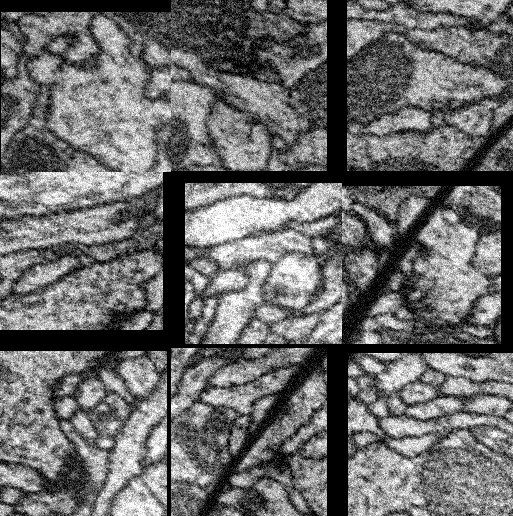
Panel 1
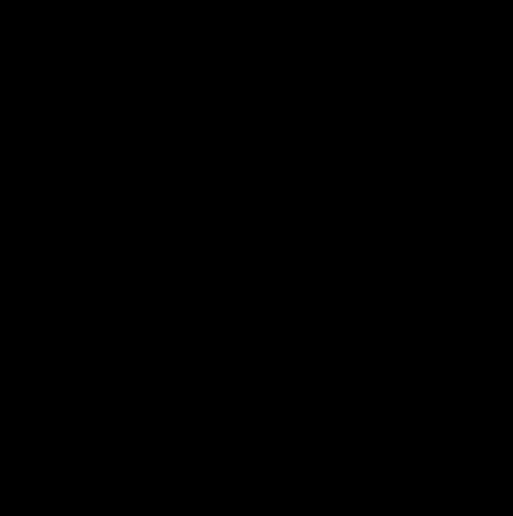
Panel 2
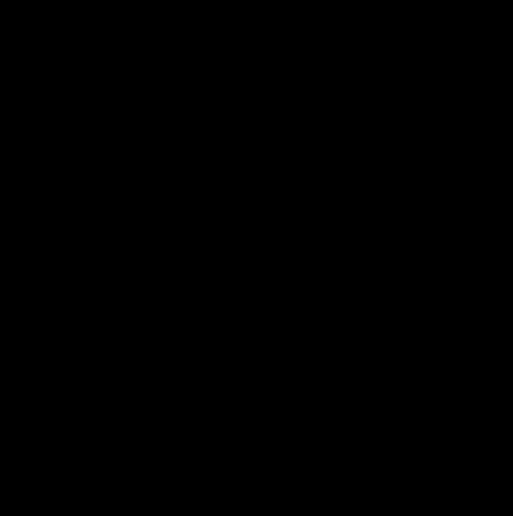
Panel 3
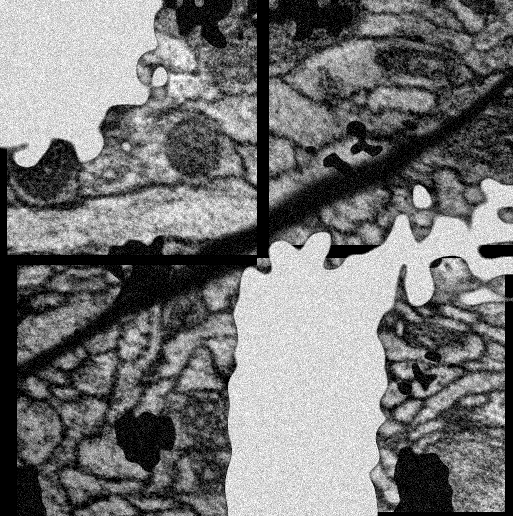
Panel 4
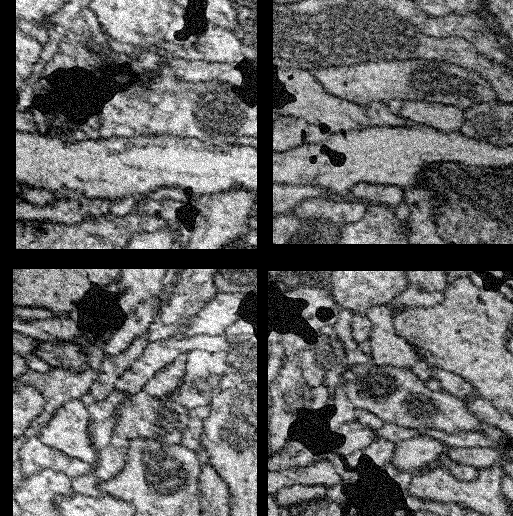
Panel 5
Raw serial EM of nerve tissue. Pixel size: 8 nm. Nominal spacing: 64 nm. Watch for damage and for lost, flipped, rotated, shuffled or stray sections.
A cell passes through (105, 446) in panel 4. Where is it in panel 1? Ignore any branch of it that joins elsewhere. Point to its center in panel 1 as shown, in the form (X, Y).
(138, 504)

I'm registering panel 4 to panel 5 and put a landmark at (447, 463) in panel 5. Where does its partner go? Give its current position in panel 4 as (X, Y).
(456, 390)

